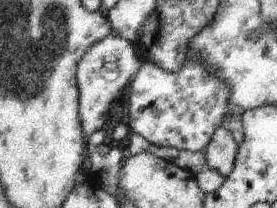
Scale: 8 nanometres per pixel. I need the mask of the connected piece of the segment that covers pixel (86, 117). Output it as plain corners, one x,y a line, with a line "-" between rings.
115,34
98,41
98,43
94,43
84,53
84,57
78,63
78,71
76,71
79,91
80,129
82,129
84,141
87,141
94,131
105,128
112,101
126,90
132,81
133,75
138,73
141,62
133,44

